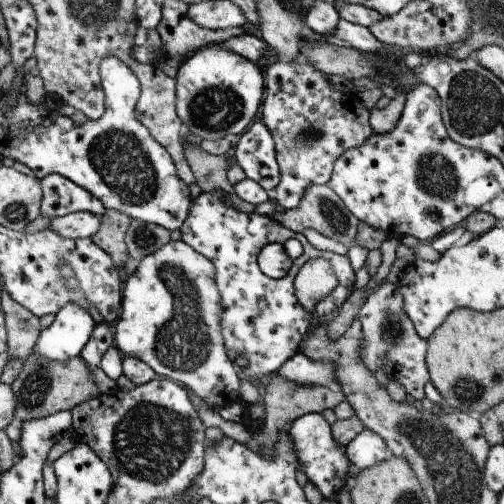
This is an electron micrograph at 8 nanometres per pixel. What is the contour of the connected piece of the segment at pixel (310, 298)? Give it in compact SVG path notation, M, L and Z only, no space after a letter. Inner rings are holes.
M318 257L304 263L294 279L295 293L299 303L310 313L315 306L335 289L338 284L329 260Z

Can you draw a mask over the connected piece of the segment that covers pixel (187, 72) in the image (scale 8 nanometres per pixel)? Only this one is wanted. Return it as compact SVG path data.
M219 44L188 56L175 77L177 113L184 129L199 140L237 139L248 130L263 103L266 86L262 75L256 63Z

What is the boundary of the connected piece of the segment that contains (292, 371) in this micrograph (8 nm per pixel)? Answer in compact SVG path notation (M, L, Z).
M300 350L288 359L278 370L284 379L299 385L322 385L336 380L335 365L330 361L318 362L310 360Z

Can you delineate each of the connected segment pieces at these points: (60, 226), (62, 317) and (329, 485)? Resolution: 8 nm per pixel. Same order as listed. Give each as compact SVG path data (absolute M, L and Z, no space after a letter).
M80 211L53 218L49 228L67 239L91 237L101 225L100 217L91 212Z
M68 303L57 312L54 322L47 329L41 329L34 352L53 361L65 361L80 355L96 325L94 318L83 306Z
M308 413L288 427L289 439L292 441L294 452L297 456L297 470L302 470L325 499L335 497L345 486L345 481L349 483L350 459L346 456L346 447L337 443L331 433L331 425L324 419L322 413Z

